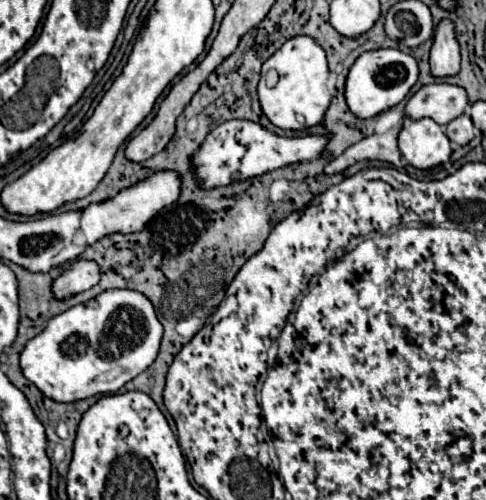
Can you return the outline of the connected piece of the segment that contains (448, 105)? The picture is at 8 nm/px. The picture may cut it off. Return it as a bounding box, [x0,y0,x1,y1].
[404,83,466,125]

